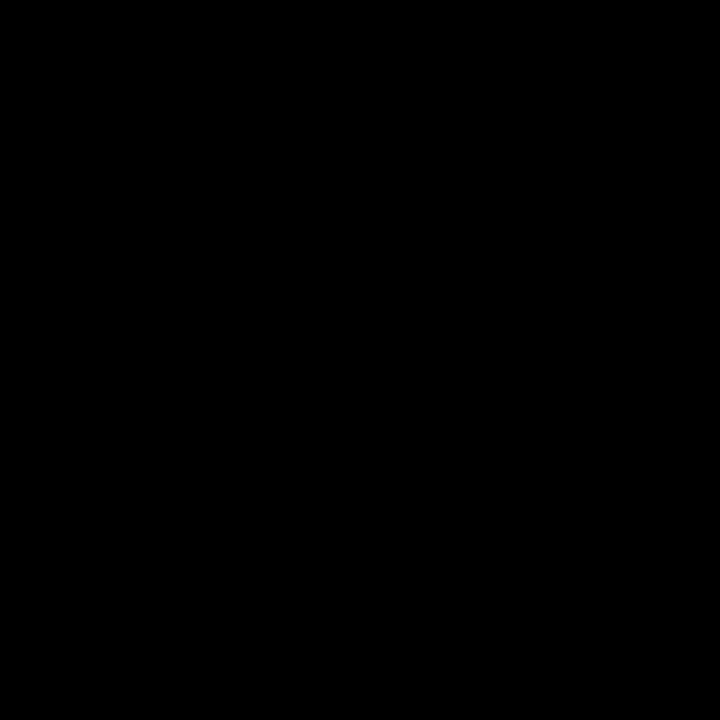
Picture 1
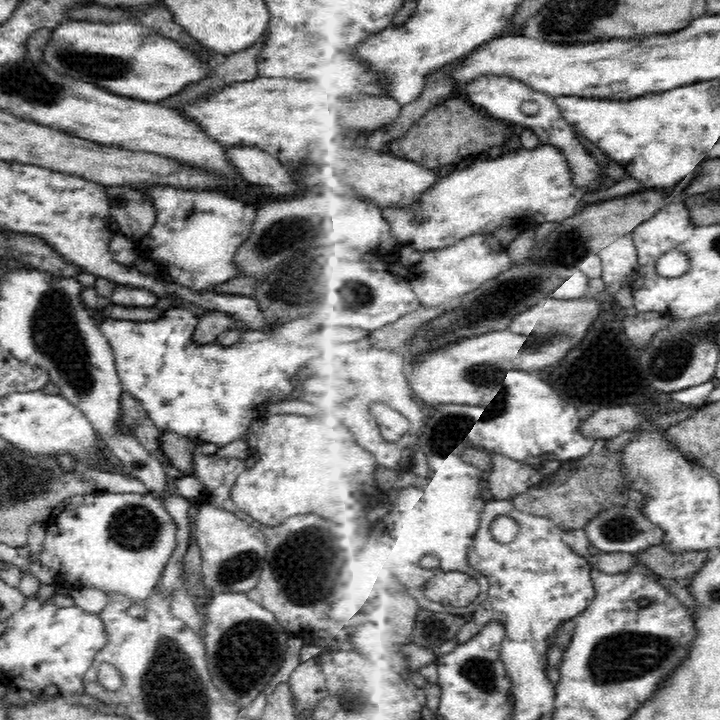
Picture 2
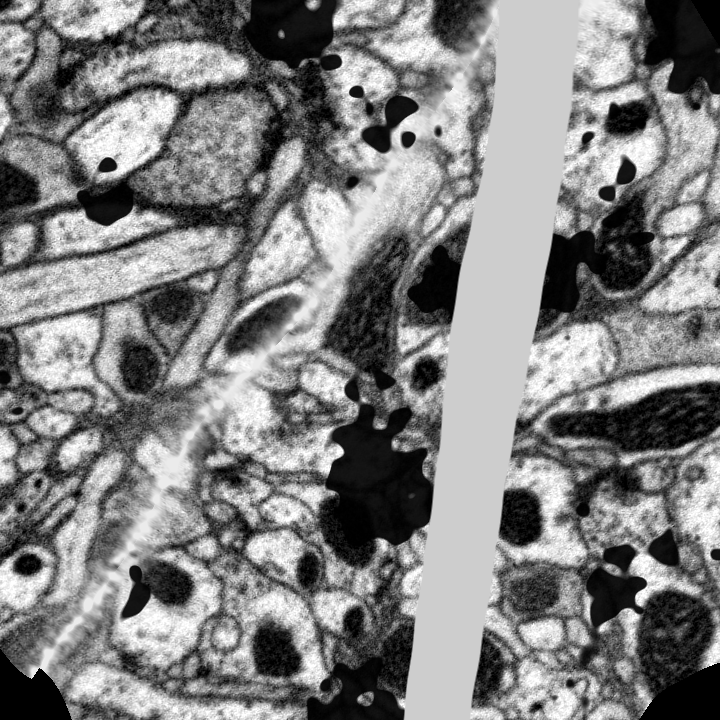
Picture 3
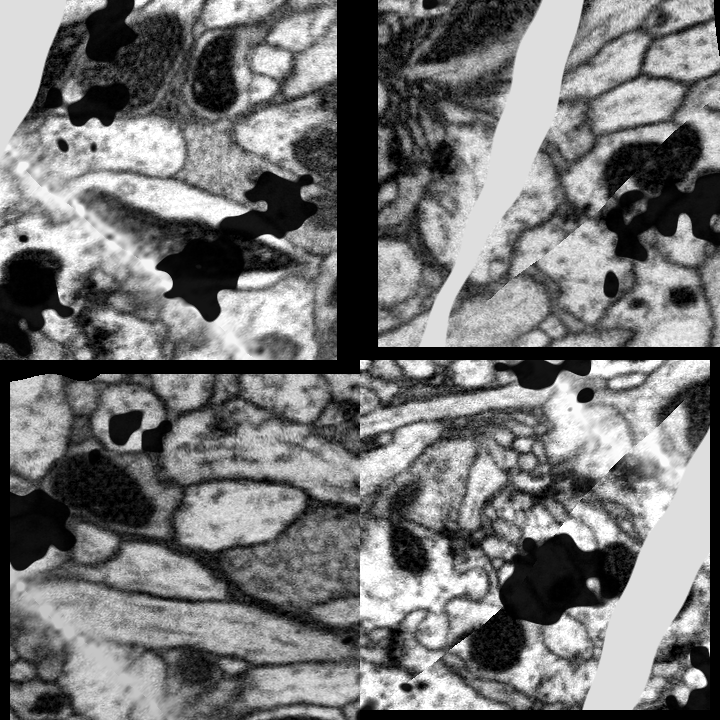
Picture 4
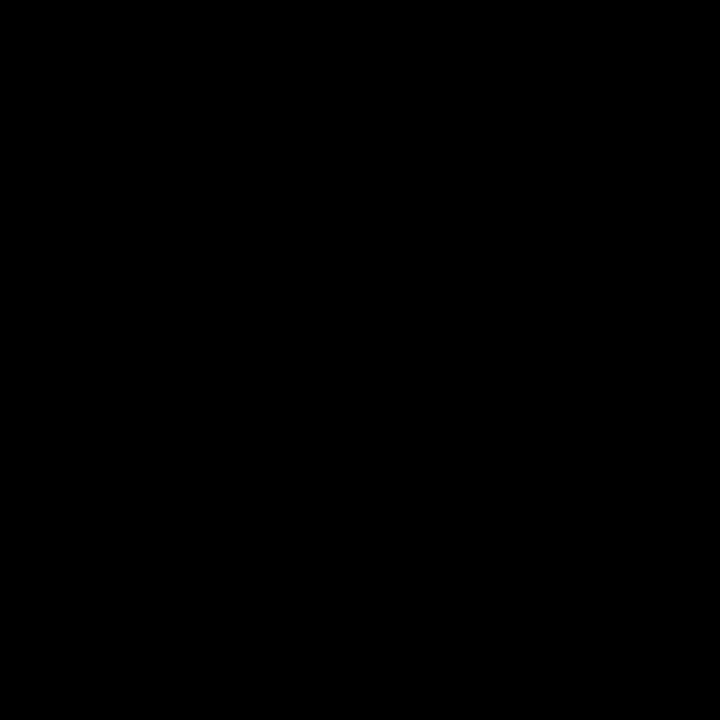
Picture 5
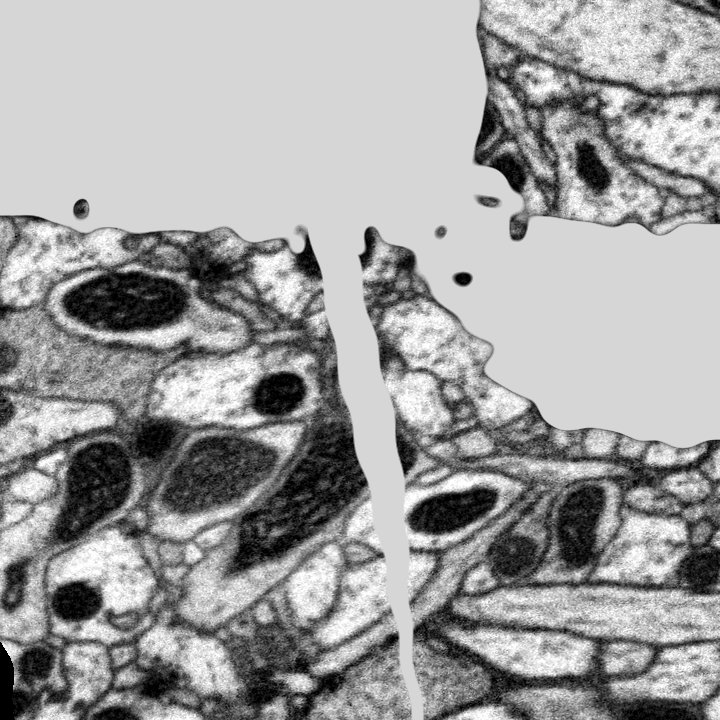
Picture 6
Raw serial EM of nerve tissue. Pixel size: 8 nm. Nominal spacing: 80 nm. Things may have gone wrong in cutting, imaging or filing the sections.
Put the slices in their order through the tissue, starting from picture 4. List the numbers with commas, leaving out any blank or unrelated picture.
4, 3, 6, 2

